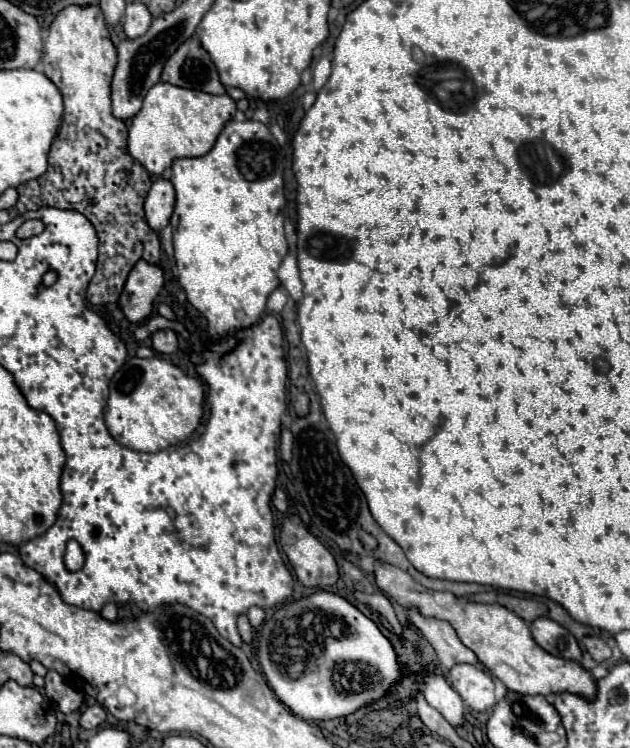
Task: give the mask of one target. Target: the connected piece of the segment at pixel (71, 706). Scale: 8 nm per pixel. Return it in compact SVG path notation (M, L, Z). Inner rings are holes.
M48 670L46 674L46 686L44 686L44 692L48 696L48 700L58 708L62 710L64 714L70 714L70 712L76 712L84 700L84 696L74 690L72 686L68 686L60 674L56 670Z

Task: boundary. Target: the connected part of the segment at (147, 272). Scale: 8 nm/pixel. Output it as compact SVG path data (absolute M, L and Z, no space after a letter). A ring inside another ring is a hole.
M138 260L130 270L124 290L120 294L120 306L130 322L144 322L152 314L152 302L164 284L162 270L146 260Z

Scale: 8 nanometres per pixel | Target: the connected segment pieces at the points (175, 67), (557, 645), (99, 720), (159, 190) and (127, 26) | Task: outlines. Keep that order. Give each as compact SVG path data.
M196 36L188 38L164 64L162 82L170 82L174 86L202 90L208 94L226 94L224 86L216 78L216 68L208 58L206 50L200 46Z
M536 618L530 624L530 630L532 630L536 644L540 648L544 648L548 654L580 662L582 652L580 652L576 638L558 622L554 622L550 618Z
M98 704L88 706L88 708L82 712L82 716L80 716L80 724L82 724L82 728L86 728L86 730L92 730L92 728L102 726L104 720L106 720L106 712L104 712L104 708L98 706Z
M166 178L154 180L144 202L144 210L146 210L146 220L154 232L160 232L168 226L174 210L174 188L170 180Z
M130 2L126 6L126 14L124 14L124 34L130 40L146 34L150 22L152 22L152 14L148 14L148 8L144 4Z

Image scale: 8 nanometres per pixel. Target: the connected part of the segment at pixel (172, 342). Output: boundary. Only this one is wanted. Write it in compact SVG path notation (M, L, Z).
M158 330L152 334L152 348L160 354L172 354L178 348L178 336L174 330Z

